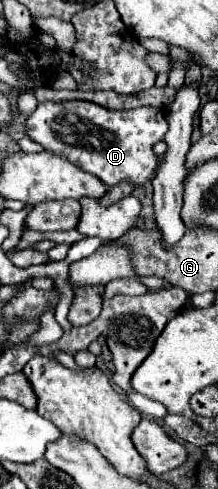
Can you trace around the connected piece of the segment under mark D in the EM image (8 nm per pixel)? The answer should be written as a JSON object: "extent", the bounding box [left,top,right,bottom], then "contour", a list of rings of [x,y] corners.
{"extent":[26,100,168,188],"contour":[[[72,100],[72,102],[42,102],[36,106],[36,110],[26,118],[26,136],[34,142],[38,142],[44,150],[64,156],[78,168],[94,174],[100,178],[108,188],[120,184],[120,182],[130,182],[134,188],[144,186],[154,178],[156,166],[158,166],[158,156],[154,154],[154,144],[164,138],[168,132],[168,122],[166,122],[166,112],[162,108],[154,106],[142,106],[142,108],[132,108],[132,110],[108,110],[104,106],[98,106],[94,102],[84,102],[84,100]]]}

